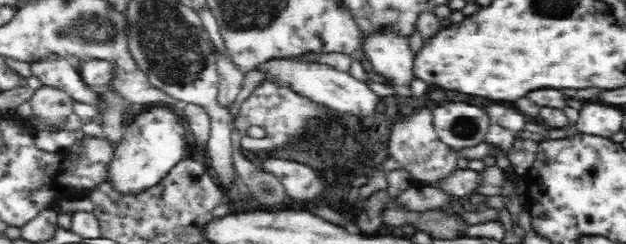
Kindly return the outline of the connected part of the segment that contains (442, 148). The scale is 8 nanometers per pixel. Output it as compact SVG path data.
M430 110L403 116L394 122L388 143L389 156L398 161L404 170L410 172L414 182L428 188L438 188L443 181L452 176L458 168L459 150L440 140L433 127L433 116Z

